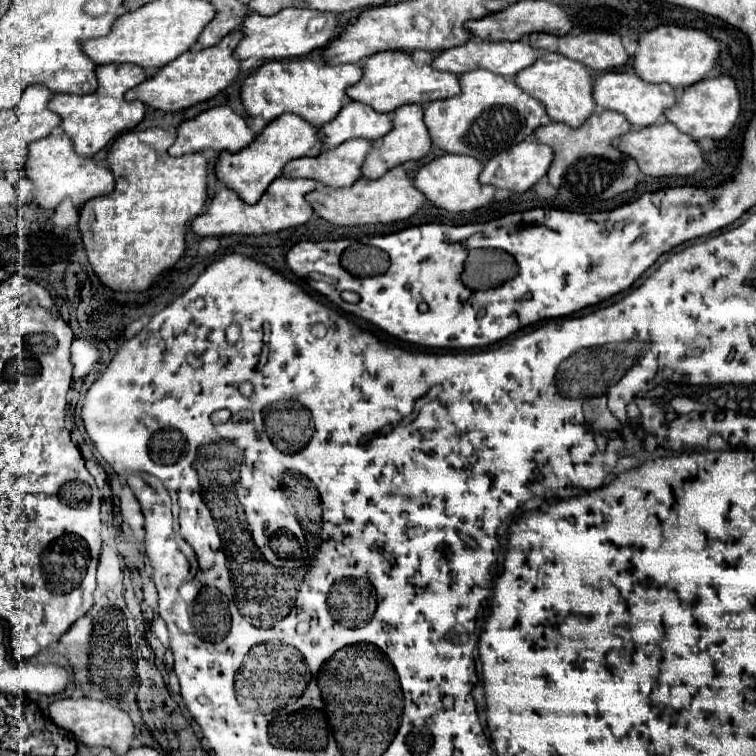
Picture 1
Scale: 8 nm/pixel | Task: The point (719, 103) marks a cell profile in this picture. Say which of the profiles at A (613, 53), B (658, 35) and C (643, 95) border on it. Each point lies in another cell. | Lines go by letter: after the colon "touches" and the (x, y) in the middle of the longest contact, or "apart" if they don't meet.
A: apart
B: touches (696, 83)
C: touches (673, 106)

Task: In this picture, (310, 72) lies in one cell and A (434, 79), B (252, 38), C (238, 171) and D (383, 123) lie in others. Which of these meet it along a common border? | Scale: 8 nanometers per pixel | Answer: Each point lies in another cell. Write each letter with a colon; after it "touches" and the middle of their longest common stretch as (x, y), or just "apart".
A: touches (357, 82)
B: touches (285, 58)
C: touches (297, 115)
D: touches (336, 115)

